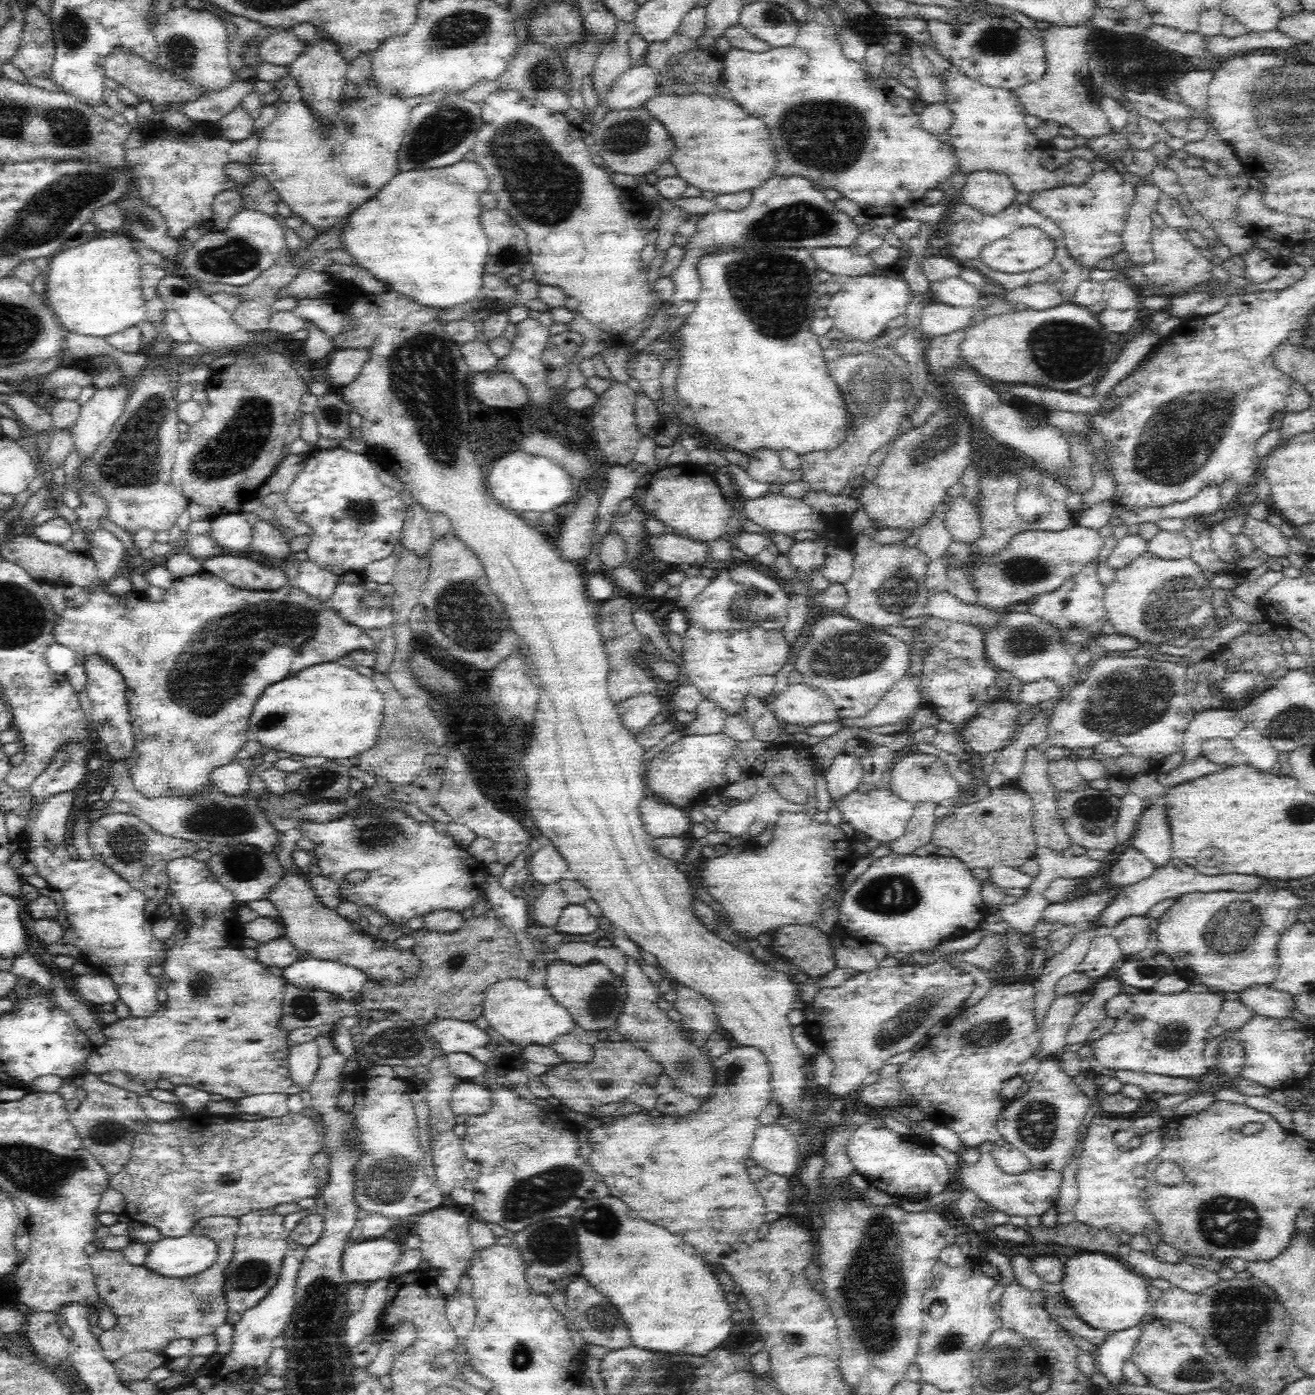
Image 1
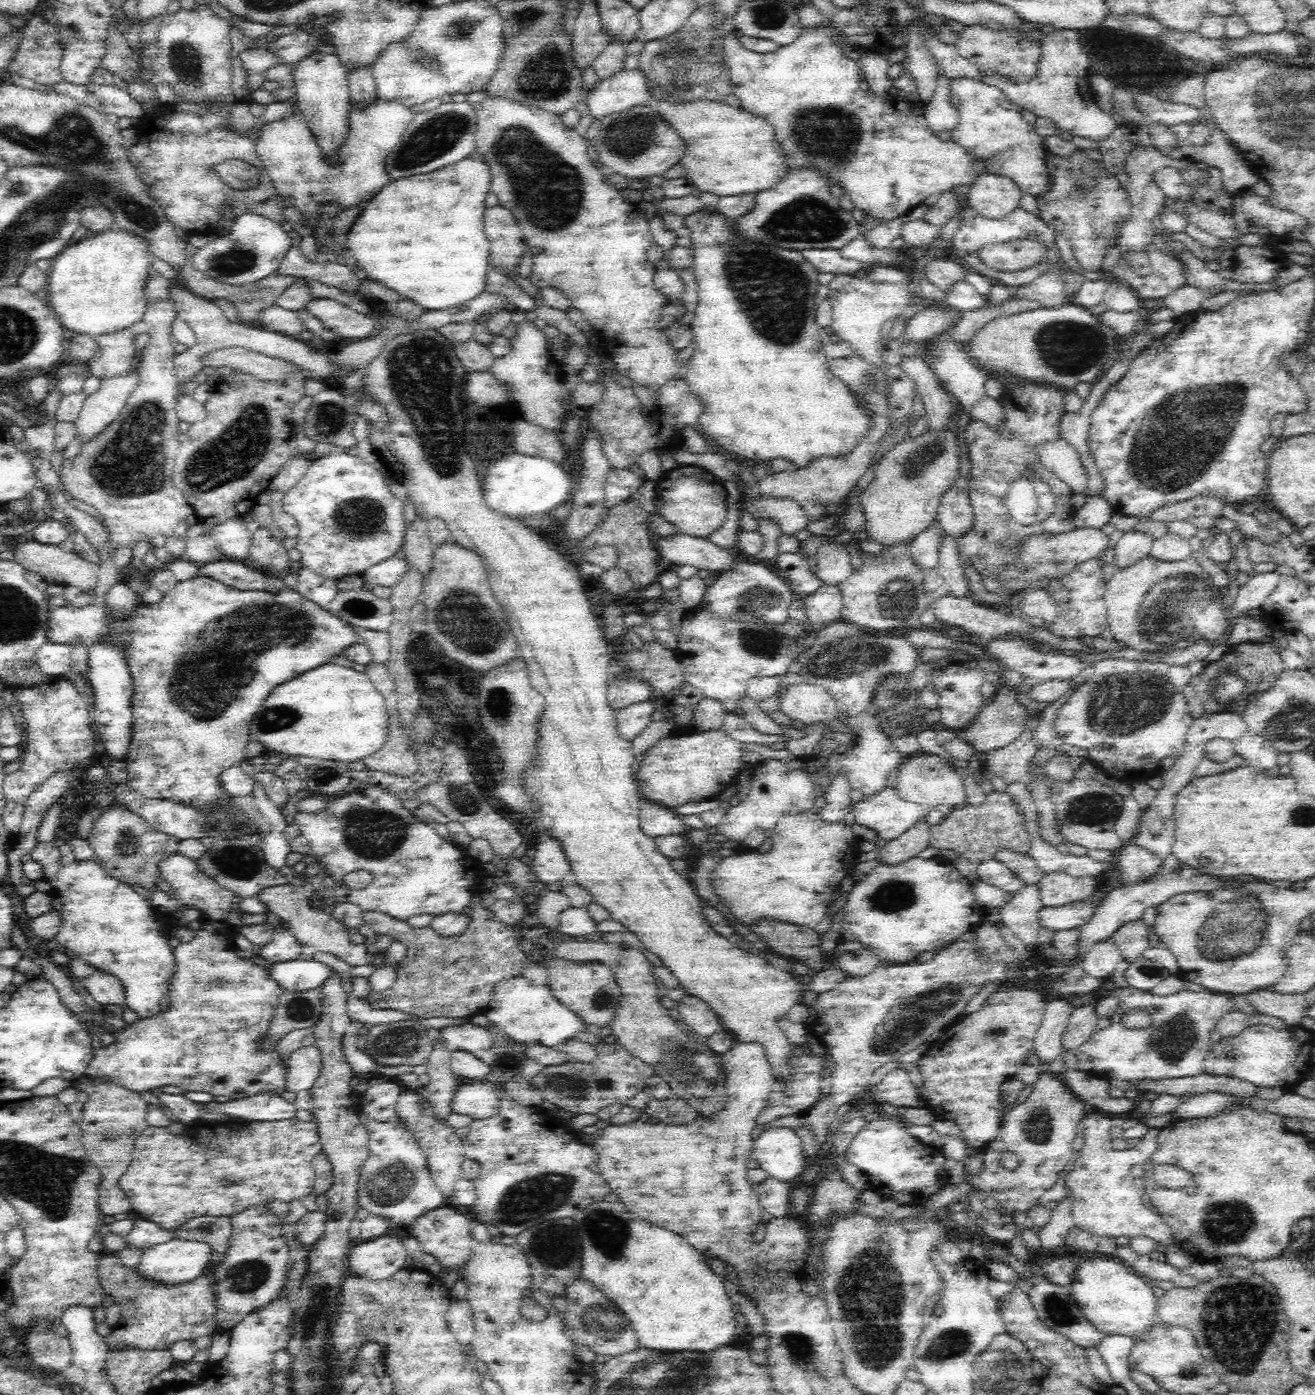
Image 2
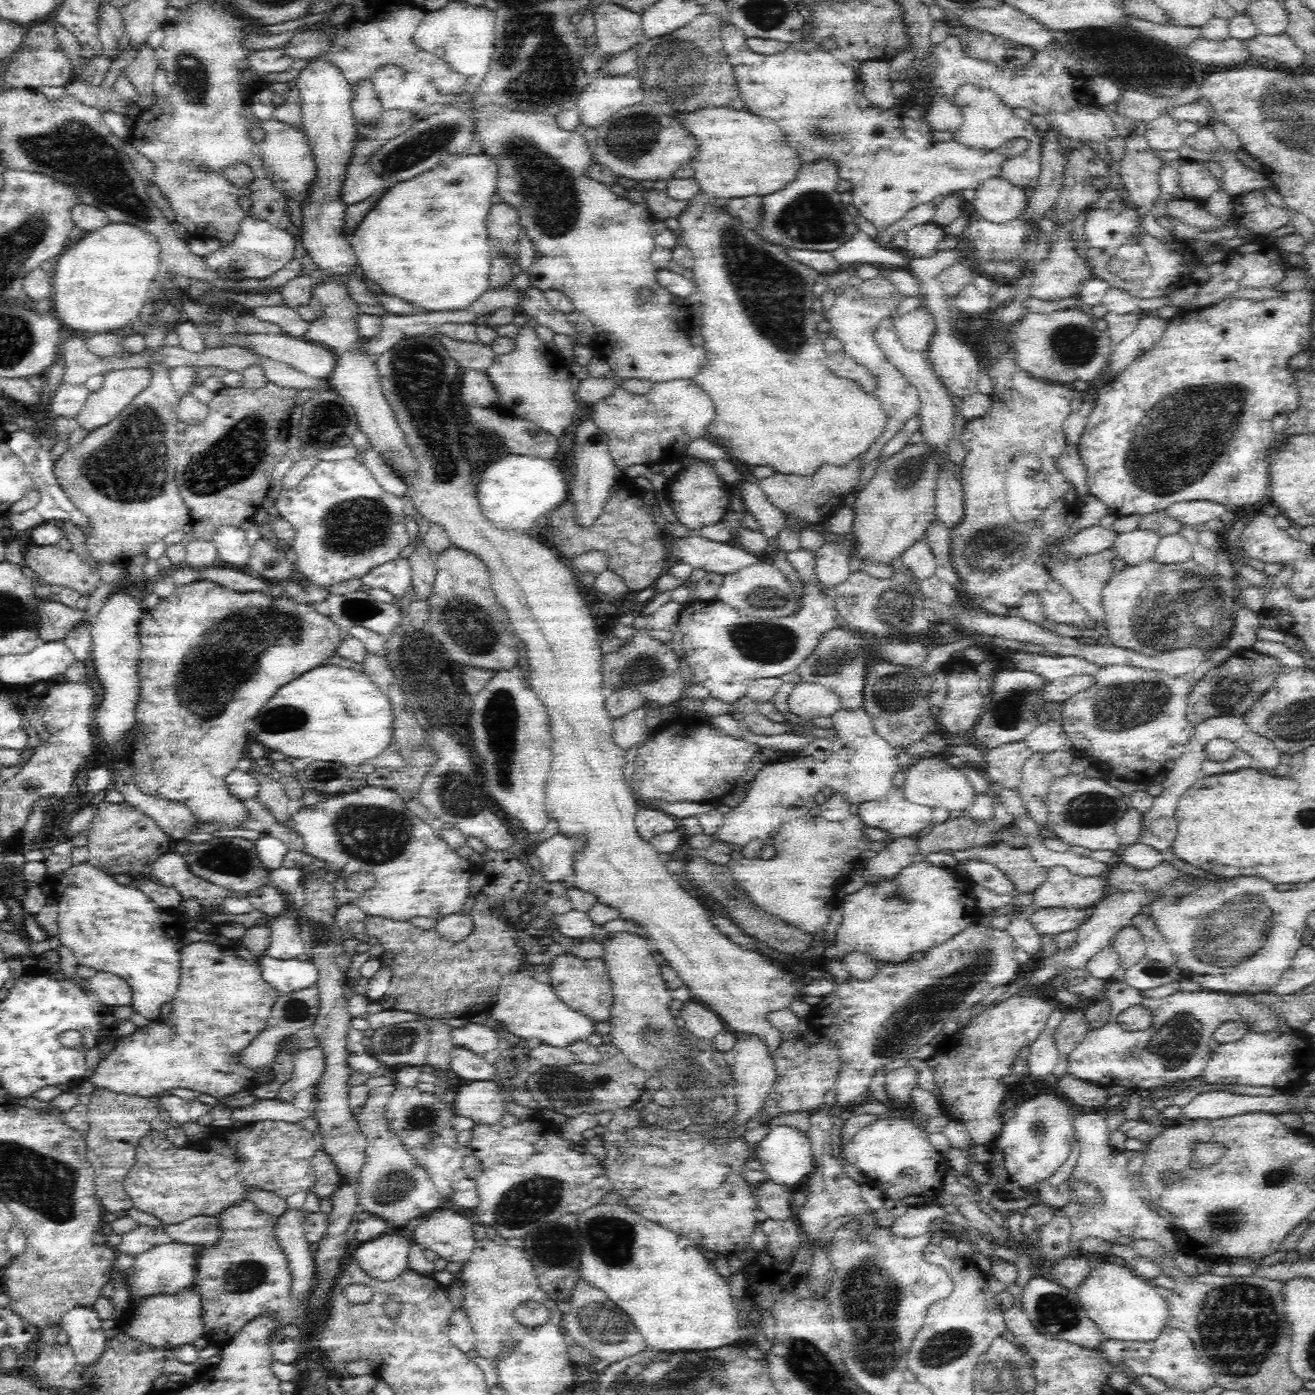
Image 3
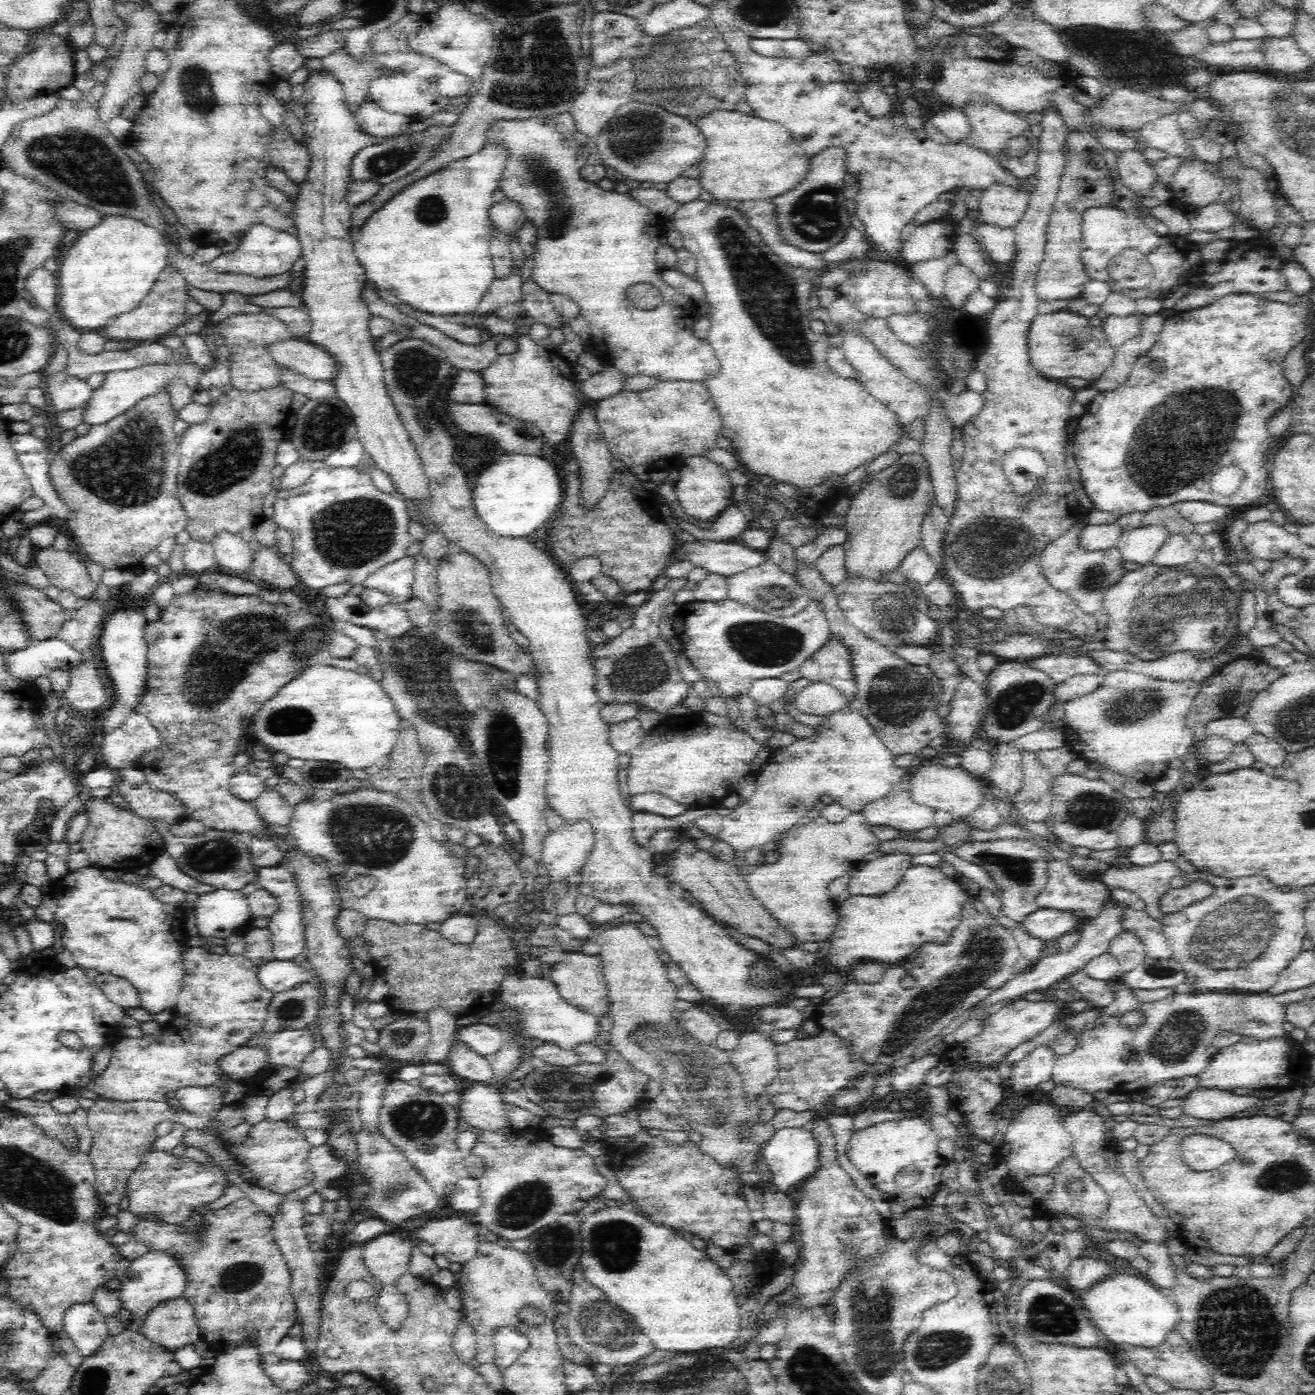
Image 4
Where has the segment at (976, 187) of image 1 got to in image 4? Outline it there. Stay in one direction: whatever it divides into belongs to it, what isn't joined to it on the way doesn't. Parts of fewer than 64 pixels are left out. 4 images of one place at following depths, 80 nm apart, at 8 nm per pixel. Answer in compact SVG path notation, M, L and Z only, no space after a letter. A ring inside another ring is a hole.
M994 184L984 189L980 199L980 220L998 228L1014 228L1029 205L1029 192Z

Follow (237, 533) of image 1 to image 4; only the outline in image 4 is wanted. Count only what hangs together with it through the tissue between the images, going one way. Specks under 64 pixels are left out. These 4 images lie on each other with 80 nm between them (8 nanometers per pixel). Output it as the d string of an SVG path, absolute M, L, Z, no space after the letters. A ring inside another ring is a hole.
M219 532L211 542L218 571L232 576L244 576L250 569L255 557L254 550L240 535Z

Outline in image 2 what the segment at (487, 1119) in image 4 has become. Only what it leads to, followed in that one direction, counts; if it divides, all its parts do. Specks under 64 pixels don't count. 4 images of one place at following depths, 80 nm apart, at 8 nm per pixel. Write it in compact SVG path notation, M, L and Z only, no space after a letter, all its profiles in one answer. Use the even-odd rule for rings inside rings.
M492 1082L463 1084L454 1096L451 1112L470 1116L474 1120L488 1120L500 1114L501 1085Z

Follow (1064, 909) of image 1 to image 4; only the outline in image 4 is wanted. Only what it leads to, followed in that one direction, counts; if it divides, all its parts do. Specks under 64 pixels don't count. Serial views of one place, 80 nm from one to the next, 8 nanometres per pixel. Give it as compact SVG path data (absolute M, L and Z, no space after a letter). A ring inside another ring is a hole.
M1039 908L1019 923L1032 938L1043 943L1076 931L1076 919L1070 911Z

